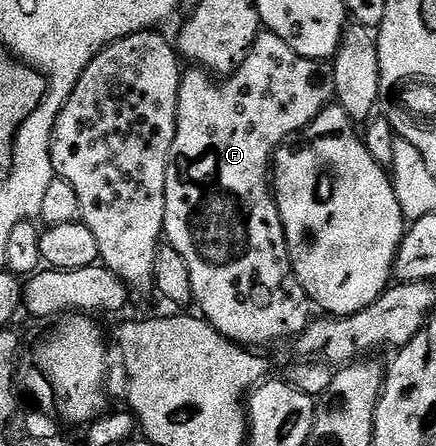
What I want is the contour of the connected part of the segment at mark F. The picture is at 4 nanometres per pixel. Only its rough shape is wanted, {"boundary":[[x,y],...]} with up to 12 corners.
{"boundary":[[262,30],[182,74],[164,238],[200,314],[261,349],[311,322],[271,186],[334,102]]}

